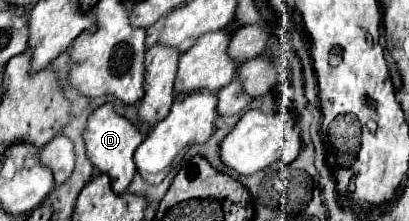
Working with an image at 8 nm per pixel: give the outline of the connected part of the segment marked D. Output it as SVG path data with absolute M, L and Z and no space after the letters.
M106 102L104 106L96 108L92 116L88 118L88 126L84 130L84 140L86 140L86 154L90 162L104 174L110 176L112 180L112 190L116 194L122 194L128 184L132 182L136 174L136 164L134 164L134 150L142 144L144 136L142 132L124 116L120 116L114 110L112 102Z

